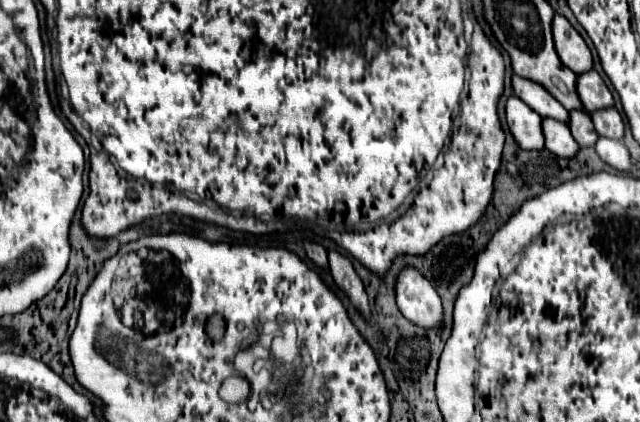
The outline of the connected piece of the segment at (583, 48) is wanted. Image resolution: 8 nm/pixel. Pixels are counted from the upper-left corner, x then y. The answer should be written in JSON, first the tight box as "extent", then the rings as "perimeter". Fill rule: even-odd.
{"extent":[552,15,592,75],"perimeter":[[[554,15],[552,21],[554,31],[554,45],[556,53],[562,59],[562,63],[572,69],[576,75],[582,75],[592,69],[592,53],[582,39],[582,35],[570,25],[570,21],[562,15]]]}

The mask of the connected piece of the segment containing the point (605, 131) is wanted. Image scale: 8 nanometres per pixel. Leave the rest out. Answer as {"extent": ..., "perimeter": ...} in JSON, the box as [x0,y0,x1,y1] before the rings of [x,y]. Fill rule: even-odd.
{"extent":[590,107,624,139],"perimeter":[[[606,107],[606,109],[596,109],[590,113],[594,127],[598,131],[600,137],[608,137],[608,139],[622,139],[624,135],[624,123],[620,113],[614,107]]]}

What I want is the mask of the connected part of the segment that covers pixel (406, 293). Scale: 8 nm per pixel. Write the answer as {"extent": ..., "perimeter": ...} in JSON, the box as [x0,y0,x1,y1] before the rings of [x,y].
{"extent":[396,267,442,327],"perimeter":[[[402,267],[396,277],[396,303],[406,319],[420,327],[436,327],[442,319],[442,303],[436,289],[416,271]]]}

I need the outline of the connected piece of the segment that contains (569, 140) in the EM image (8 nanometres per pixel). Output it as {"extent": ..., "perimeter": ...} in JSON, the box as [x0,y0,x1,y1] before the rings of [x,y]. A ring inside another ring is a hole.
{"extent":[542,117,580,157],"perimeter":[[[550,117],[542,119],[542,131],[546,137],[546,149],[560,157],[572,157],[580,147],[570,135],[570,129],[562,121],[554,121]]]}

